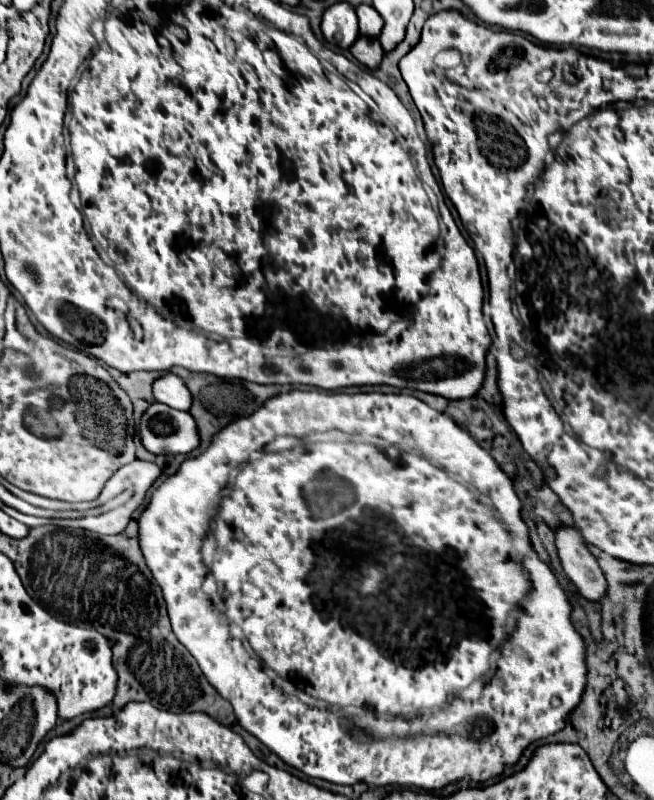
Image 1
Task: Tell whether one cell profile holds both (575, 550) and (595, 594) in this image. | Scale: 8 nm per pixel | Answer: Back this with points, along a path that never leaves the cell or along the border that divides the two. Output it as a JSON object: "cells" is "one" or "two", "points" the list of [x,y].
{"cells":"one","points":[[580,572]]}

